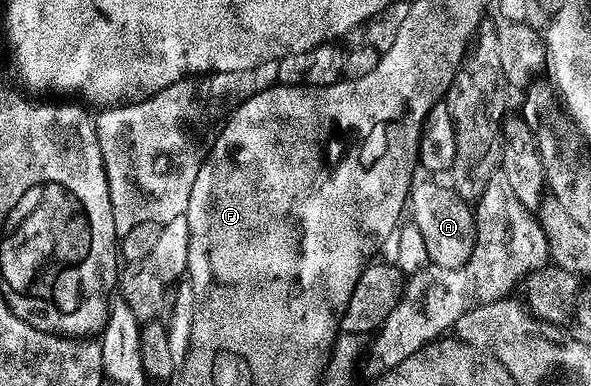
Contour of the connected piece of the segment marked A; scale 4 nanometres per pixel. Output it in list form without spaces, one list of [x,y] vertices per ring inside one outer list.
[[[429,175],[414,176],[413,186],[409,189],[408,212],[413,212],[411,224],[419,229],[427,255],[432,264],[440,269],[458,269],[471,259],[477,242],[477,223],[470,202],[464,201],[459,194],[433,183]]]

